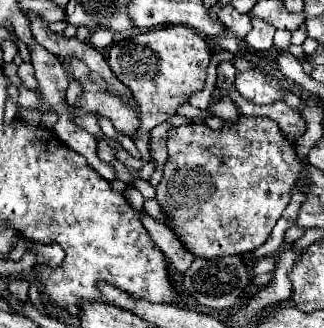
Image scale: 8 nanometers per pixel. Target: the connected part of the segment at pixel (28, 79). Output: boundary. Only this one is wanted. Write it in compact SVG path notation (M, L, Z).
M23 62L23 64L19 66L19 70L17 70L17 76L21 78L21 82L23 82L29 90L37 90L37 82L35 82L35 78L33 78L33 66L31 66L31 62Z

